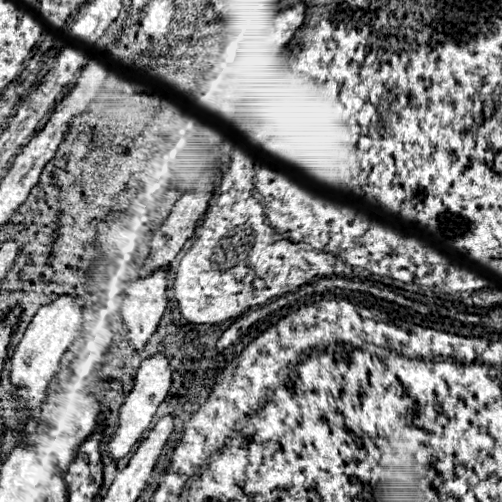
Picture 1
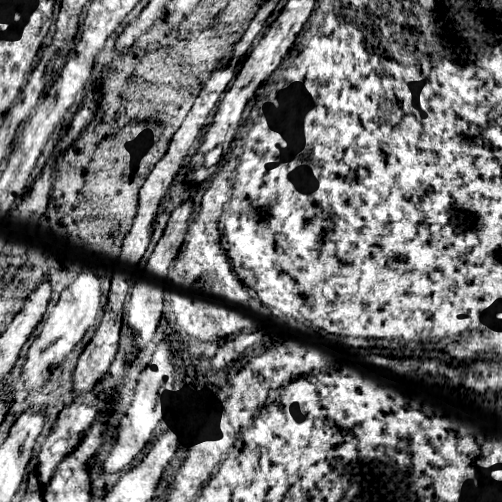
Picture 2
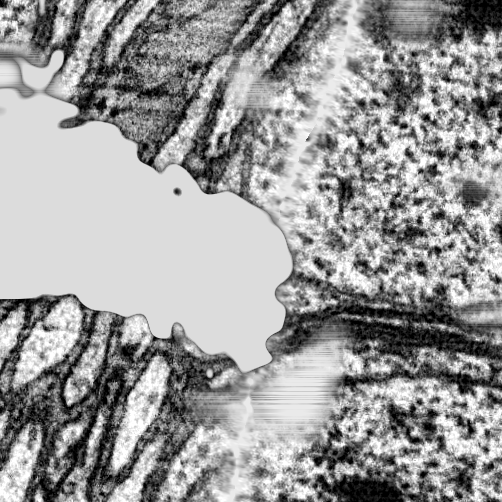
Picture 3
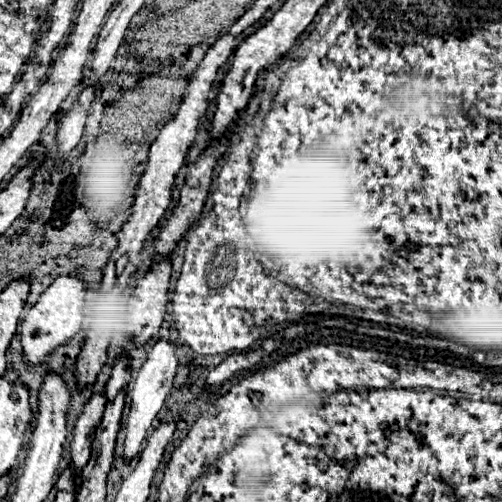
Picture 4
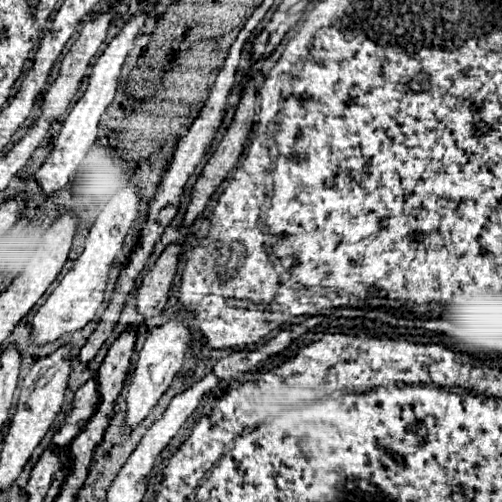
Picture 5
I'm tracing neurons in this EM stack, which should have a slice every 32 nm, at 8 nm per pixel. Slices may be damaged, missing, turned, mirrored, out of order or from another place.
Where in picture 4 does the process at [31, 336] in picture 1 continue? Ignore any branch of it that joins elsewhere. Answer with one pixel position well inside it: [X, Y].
[59, 313]

